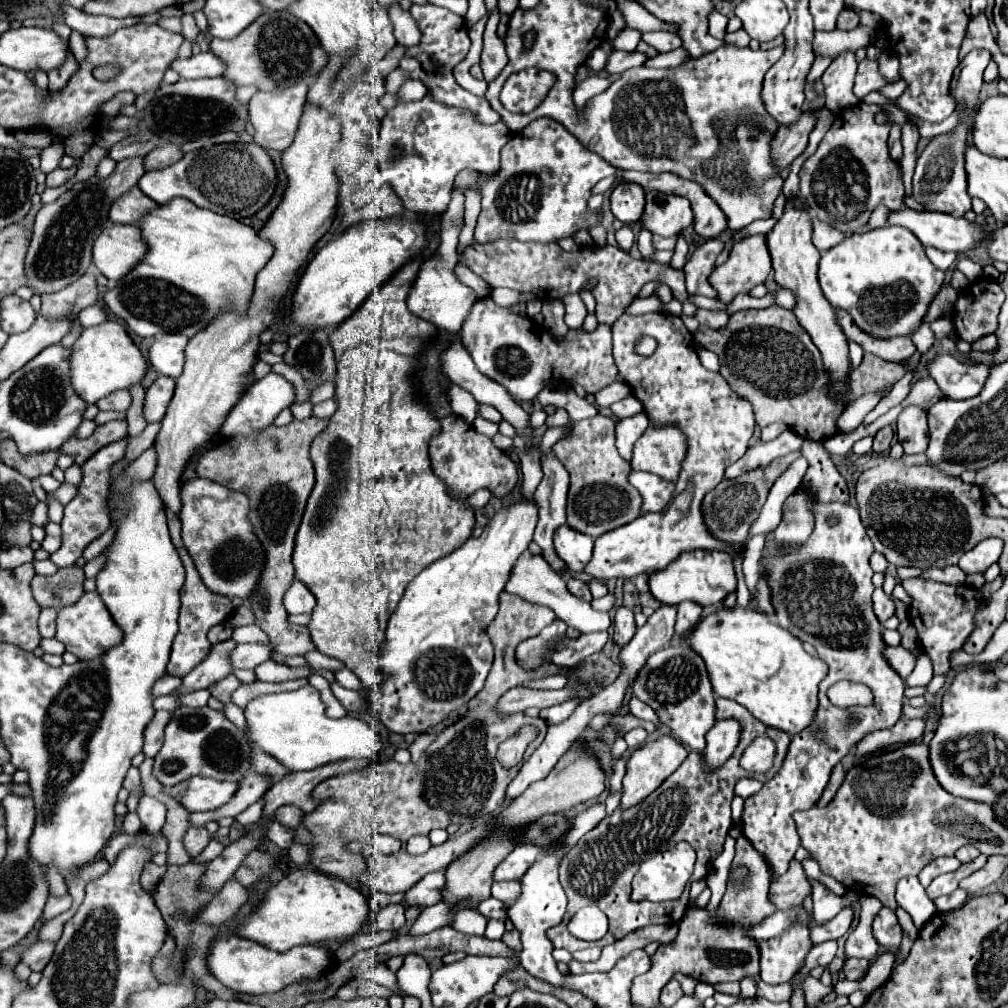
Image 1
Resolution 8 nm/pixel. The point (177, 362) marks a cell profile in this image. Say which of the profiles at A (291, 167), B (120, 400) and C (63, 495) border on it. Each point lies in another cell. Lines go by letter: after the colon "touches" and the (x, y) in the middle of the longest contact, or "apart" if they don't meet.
A: touches (184, 360)
B: apart
C: apart

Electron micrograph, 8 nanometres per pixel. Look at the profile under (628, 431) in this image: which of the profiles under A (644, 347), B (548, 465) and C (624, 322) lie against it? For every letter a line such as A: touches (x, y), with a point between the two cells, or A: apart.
A: apart
B: apart
C: touches (647, 414)

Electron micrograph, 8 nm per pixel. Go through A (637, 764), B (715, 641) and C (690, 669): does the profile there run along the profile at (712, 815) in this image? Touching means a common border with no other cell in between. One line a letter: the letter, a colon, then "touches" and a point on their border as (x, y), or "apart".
A: touches (647, 797)
B: touches (753, 715)
C: touches (715, 706)

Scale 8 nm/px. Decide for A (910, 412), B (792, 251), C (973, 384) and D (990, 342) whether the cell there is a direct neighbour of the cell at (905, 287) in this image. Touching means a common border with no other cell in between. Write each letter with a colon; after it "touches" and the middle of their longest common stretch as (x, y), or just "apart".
A: apart
B: touches (820, 286)
C: apart
D: apart

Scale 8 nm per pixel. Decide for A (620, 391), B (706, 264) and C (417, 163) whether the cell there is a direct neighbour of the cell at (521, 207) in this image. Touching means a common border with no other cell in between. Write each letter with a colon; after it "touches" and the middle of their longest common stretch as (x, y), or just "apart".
A: apart
B: apart
C: touches (480, 170)

